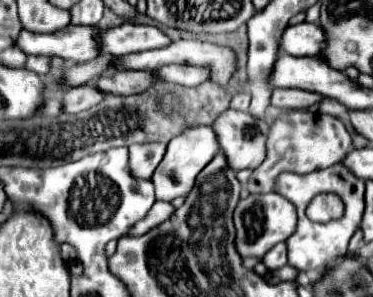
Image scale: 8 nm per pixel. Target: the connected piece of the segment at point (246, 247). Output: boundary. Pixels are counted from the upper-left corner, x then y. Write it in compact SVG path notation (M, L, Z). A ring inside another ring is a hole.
M276 192L248 194L236 206L234 224L236 224L236 248L240 256L242 258L248 258L248 256L262 258L272 246L292 236L292 232L296 230L296 208L292 202L288 202L284 196Z

